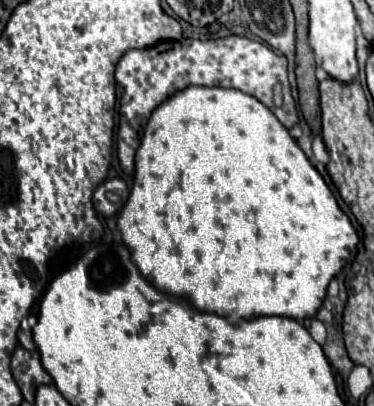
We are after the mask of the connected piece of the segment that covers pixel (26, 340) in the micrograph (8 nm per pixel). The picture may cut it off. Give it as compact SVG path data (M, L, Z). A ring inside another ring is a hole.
M28 316L28 318L20 324L20 330L18 330L18 340L20 340L20 344L22 344L24 348L28 348L28 350L36 350L36 344L34 344L34 340L32 340L32 328L34 328L34 324L36 324L36 318L34 318L34 316Z

